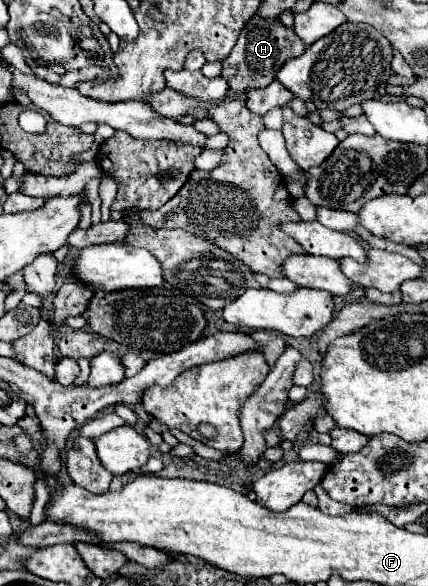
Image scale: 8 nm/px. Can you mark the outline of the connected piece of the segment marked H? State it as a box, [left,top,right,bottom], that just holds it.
[222,19,304,93]

